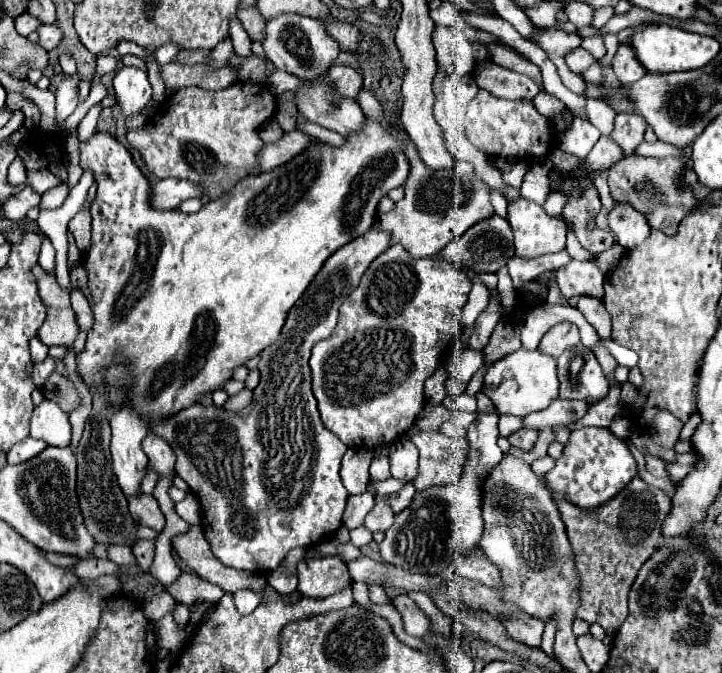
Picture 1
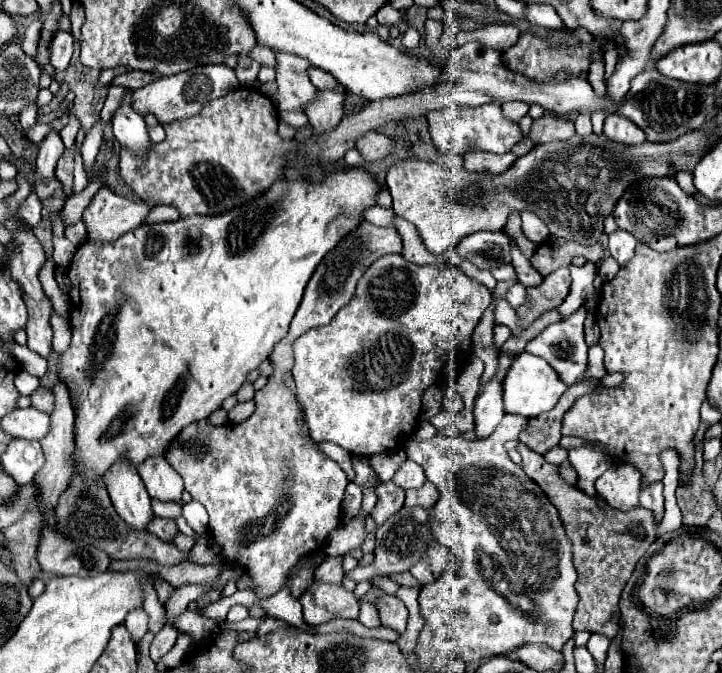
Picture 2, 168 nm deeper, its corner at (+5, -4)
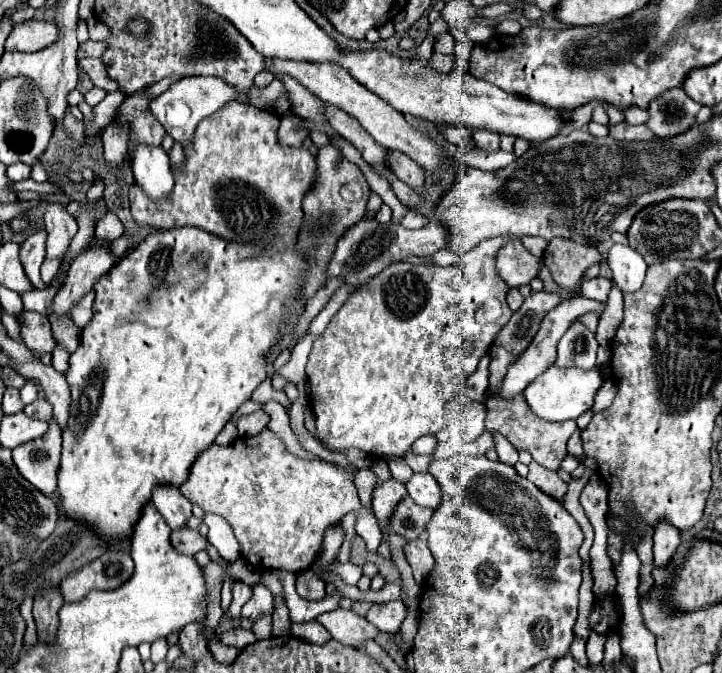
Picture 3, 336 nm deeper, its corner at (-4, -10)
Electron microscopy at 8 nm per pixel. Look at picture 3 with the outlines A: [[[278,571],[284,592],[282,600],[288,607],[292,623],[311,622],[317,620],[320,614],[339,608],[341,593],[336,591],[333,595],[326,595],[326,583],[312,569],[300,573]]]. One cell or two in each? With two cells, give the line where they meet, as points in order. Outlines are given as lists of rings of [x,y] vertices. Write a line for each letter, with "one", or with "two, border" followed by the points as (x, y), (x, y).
A: two, border (297, 573), (294, 588), (302, 597), (308, 600), (317, 600), (327, 595)

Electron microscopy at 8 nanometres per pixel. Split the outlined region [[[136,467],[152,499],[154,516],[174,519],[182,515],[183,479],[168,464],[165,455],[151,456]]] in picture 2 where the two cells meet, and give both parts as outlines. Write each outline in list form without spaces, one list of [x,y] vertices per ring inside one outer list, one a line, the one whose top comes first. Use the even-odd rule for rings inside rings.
[[[165,455],[151,456],[136,465],[151,499],[180,502],[184,492],[181,476],[168,464]]]
[[[152,499],[151,506],[154,516],[160,518],[177,518],[182,515],[182,503],[181,502],[164,502],[162,500]]]

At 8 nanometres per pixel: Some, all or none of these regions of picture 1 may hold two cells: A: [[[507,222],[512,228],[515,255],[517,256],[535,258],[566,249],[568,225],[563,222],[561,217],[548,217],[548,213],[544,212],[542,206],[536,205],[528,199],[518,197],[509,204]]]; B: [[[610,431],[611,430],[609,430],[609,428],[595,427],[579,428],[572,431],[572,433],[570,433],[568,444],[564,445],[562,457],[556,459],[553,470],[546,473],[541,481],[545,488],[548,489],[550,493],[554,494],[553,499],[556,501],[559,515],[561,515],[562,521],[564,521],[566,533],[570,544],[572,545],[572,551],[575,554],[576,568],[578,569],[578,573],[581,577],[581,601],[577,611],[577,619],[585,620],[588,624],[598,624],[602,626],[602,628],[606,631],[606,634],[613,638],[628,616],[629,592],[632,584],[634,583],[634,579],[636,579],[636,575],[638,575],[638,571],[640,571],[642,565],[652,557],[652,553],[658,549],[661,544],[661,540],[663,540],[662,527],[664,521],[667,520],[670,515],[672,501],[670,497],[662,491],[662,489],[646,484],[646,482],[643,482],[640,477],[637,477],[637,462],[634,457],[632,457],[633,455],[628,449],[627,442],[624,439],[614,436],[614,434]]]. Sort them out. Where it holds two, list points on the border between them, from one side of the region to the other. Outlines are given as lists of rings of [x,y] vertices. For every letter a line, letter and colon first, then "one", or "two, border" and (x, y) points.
A: one
B: two, border (636, 477), (612, 497), (593, 508), (578, 507), (561, 494), (554, 494)

